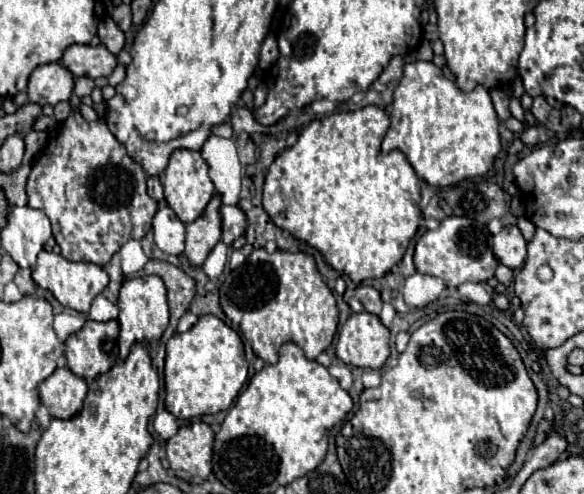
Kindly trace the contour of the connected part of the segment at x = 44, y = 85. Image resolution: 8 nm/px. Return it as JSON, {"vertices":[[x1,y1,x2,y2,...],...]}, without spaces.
{"vertices":[[60,63,40,65,28,79,28,101,38,105,56,105,68,101,72,95,74,77,64,71]]}

